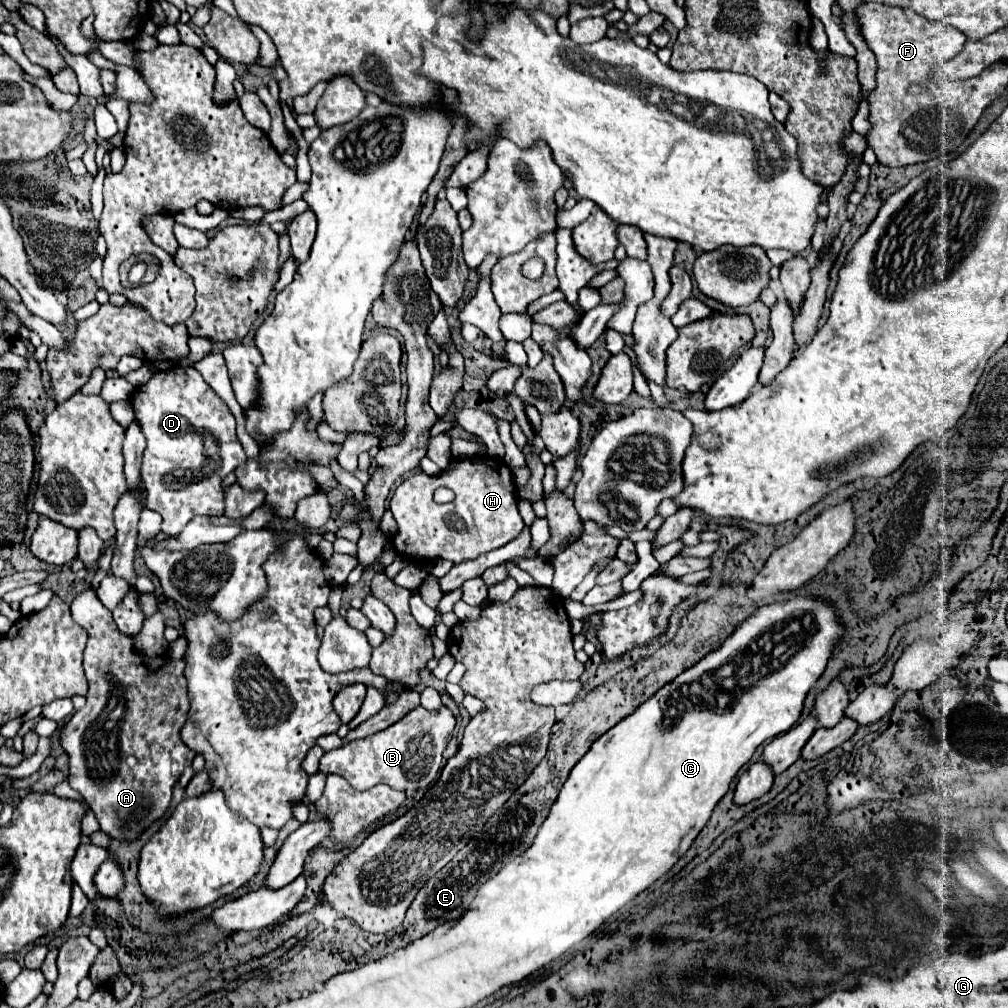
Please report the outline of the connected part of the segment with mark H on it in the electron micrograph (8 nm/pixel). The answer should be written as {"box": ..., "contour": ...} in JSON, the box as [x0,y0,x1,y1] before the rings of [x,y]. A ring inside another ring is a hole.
{"box":[389,458,525,564],"contour":[[[495,458],[453,460],[445,474],[439,474],[437,478],[415,472],[407,476],[395,490],[395,496],[389,502],[389,510],[393,512],[393,518],[399,526],[397,534],[393,536],[393,548],[397,554],[419,560],[445,558],[453,564],[477,558],[483,552],[511,542],[525,526],[517,512],[511,468],[503,460]],[[441,486],[455,492],[453,502],[433,502],[433,492]]]}

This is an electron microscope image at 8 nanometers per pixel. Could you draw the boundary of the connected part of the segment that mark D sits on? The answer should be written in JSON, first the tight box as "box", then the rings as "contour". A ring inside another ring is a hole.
{"box":[133,366,247,536],"contour":[[[173,366],[165,372],[157,372],[147,384],[139,386],[133,394],[135,418],[143,428],[147,438],[147,448],[143,452],[141,478],[147,488],[145,506],[157,510],[163,516],[161,530],[169,536],[177,536],[191,518],[195,516],[221,516],[223,514],[223,478],[247,460],[237,436],[235,418],[227,404],[215,394],[215,390],[203,380],[203,376],[193,366]]]}

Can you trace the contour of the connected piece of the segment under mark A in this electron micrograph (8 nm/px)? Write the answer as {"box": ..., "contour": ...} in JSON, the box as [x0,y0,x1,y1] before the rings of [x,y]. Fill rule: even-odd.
{"box":[61,586,195,840],"contour":[[[91,586],[81,592],[69,608],[73,620],[89,634],[83,660],[85,676],[89,680],[87,704],[71,716],[61,732],[61,744],[71,758],[69,784],[87,800],[105,834],[117,840],[135,840],[147,826],[167,812],[175,782],[195,758],[195,752],[185,746],[179,736],[189,710],[187,680],[183,676],[185,660],[173,660],[169,654],[151,658],[137,652],[133,646],[135,638],[117,630],[111,610],[101,606],[101,600]]]}

